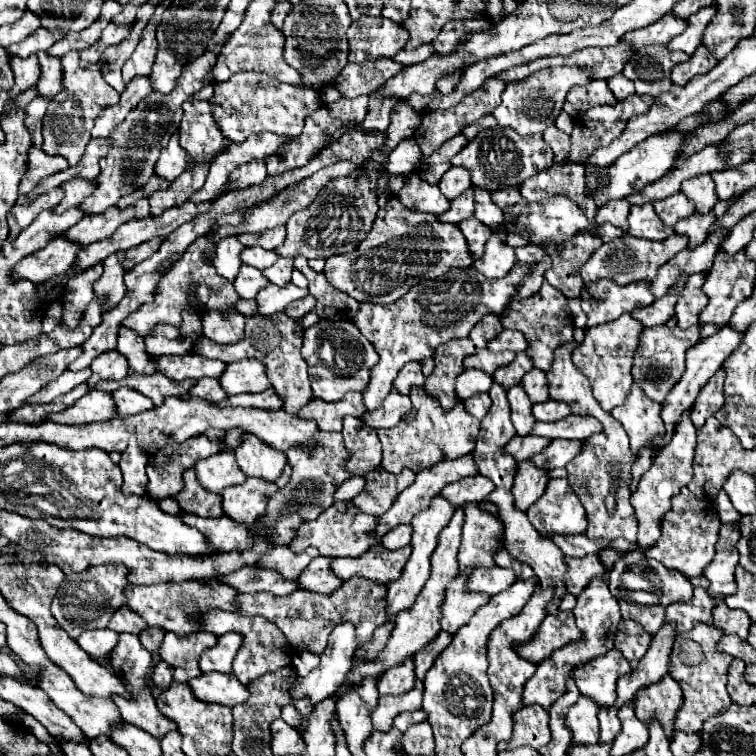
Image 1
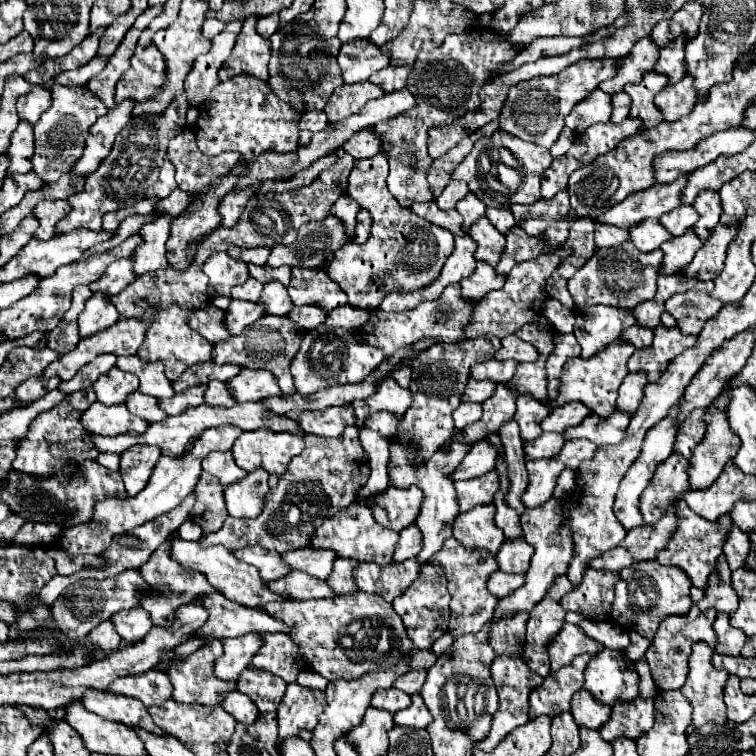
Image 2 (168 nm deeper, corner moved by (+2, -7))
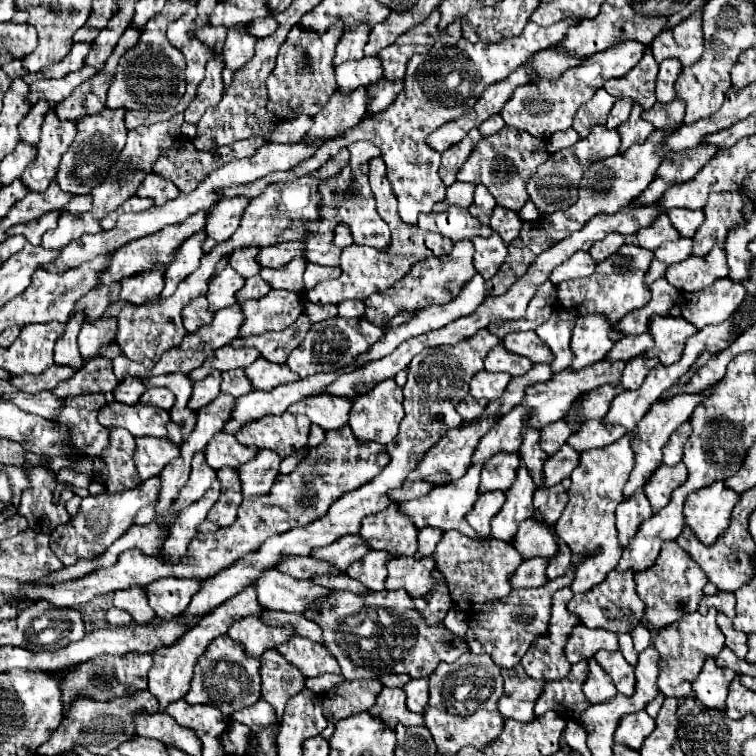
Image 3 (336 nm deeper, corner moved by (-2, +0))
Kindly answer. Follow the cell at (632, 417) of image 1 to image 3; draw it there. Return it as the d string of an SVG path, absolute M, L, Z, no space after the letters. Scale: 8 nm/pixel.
M632 357L628 363L626 363L626 369L622 373L622 385L624 389L638 389L642 385L642 381L646 379L646 375L658 365L660 361L658 359L648 359L648 357Z

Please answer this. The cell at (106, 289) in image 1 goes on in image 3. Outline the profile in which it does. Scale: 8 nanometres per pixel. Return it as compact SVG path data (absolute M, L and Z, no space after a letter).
M100 317L94 323L84 321L78 335L80 355L84 357L84 361L94 359L94 353L98 353L98 345L106 345L106 341L114 341L116 329L118 329L118 321L114 321L114 317Z

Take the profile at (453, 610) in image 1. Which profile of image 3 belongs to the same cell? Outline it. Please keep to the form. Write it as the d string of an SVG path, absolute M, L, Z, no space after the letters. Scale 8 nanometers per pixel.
M458 531L444 533L442 541L432 553L432 559L436 561L436 569L444 573L456 607L470 615L474 615L476 609L484 607L486 601L504 599L512 589L508 583L510 573L514 573L514 569L524 561L522 555L516 549L512 549L512 545L506 541L494 537L472 539Z

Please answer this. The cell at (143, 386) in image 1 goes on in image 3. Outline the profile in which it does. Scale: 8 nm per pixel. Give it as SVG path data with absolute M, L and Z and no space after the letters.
M214 371L204 381L194 383L194 391L192 391L192 397L188 401L188 407L192 411L198 411L204 405L208 405L210 401L214 401L214 397L218 397L218 393L220 393L220 381L222 381L220 379L220 373Z

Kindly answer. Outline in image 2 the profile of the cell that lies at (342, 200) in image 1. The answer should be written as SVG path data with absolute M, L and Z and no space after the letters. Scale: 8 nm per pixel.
M328 216L322 222L308 222L300 228L296 242L288 246L274 246L266 266L310 266L318 268L324 264L326 254L336 252L346 244L348 238L344 234L344 226L334 216Z

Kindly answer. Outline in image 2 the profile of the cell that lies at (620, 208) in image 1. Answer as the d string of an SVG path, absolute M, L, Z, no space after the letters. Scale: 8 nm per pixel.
M598 224L598 228L596 228L596 248L618 246L626 240L628 240L628 230L614 228L614 226L608 226L608 224Z

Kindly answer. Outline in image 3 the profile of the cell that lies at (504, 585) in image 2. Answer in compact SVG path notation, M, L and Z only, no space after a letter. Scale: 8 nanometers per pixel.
M526 559L520 563L520 567L510 575L512 589L528 589L528 587L540 587L546 583L546 559Z

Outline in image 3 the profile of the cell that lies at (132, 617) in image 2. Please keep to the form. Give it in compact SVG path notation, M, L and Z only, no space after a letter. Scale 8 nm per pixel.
M130 587L130 589L114 593L114 605L118 609L128 611L138 625L148 625L154 617L154 611L148 607L142 587Z

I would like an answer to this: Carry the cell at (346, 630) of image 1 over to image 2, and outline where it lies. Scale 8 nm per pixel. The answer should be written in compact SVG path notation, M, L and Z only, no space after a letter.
M296 682L288 684L286 696L278 706L278 744L286 740L286 736L298 736L300 730L314 730L324 706L326 694L322 690L302 688Z

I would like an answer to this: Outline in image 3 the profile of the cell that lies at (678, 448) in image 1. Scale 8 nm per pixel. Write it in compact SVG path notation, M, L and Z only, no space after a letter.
M678 463L678 465L660 465L660 469L654 473L654 477L646 483L644 493L652 505L654 511L660 511L662 507L668 505L670 495L676 487L680 487L688 477L686 465Z

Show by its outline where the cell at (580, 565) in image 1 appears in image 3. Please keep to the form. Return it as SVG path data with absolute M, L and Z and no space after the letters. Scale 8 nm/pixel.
M610 571L606 575L606 581L594 585L594 589L574 595L568 601L568 611L572 611L574 615L580 617L580 621L586 627L602 627L608 629L612 633L630 633L634 629L634 625L640 623L642 613L644 613L644 605L638 599L638 595L634 593L634 573L632 571Z

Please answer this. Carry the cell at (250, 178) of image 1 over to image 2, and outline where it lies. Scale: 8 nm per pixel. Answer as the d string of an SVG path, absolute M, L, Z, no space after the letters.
M250 186L246 190L232 190L224 196L222 204L218 204L218 212L222 216L222 228L232 228L238 222L238 216L242 214L242 208L250 200L250 196L256 194L256 186Z

